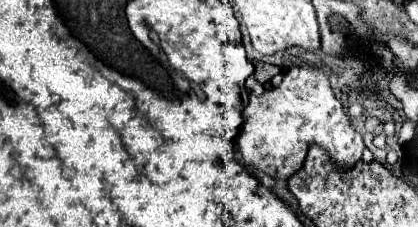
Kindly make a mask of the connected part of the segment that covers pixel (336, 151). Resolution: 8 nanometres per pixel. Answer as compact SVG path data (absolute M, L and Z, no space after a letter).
M294 65L288 69L278 87L264 91L260 97L252 95L242 115L244 123L236 137L238 151L246 165L256 167L270 177L286 181L290 173L296 173L310 143L324 145L330 157L342 167L352 167L360 161L364 151L362 135L352 129L340 101L330 89L326 73L314 67Z

